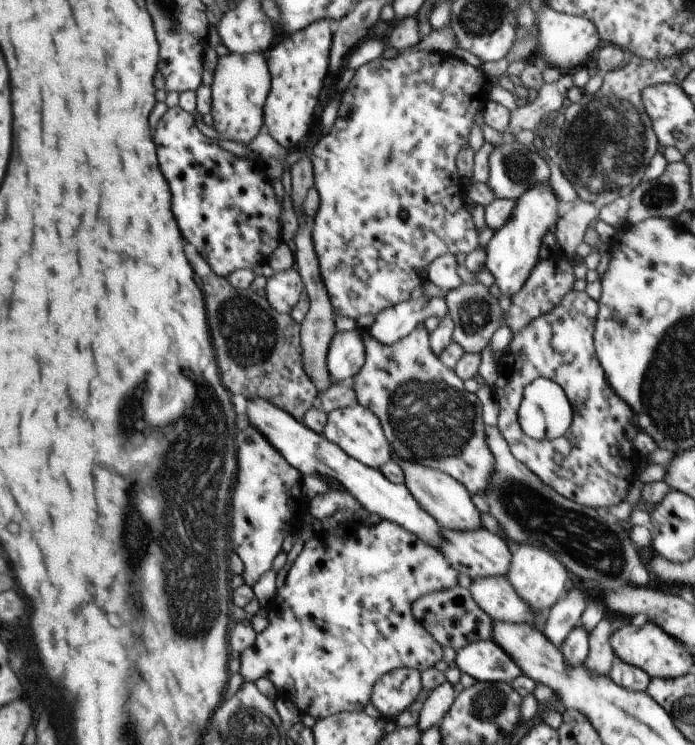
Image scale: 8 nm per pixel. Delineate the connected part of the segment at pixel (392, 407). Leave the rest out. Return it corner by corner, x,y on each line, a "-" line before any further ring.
423,323
417,324
415,329
404,338
384,344
377,342
366,330
360,330
364,342
367,360
360,373
349,382
356,403
367,407
376,415
381,432
389,444
390,456
393,454
399,460
419,463
420,466
439,470
450,478
456,479
468,491
468,494
484,496
488,492
492,476
496,473
496,462
492,452
488,450
486,427
481,420
481,406
473,390
465,386
465,380
460,379
452,369
444,366
433,355
430,335

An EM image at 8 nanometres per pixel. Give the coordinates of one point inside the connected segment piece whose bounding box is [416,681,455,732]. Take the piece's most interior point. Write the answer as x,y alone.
436,703

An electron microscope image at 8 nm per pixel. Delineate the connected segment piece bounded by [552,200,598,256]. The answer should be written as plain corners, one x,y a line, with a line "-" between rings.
580,200
557,218
552,232
565,255
575,254
575,246
582,242
585,229
598,220
597,214
598,209
593,204

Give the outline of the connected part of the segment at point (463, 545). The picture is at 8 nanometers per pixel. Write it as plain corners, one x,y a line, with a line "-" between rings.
482,527
479,530
471,530
471,532
441,529
441,538
443,540
439,544
438,552
441,552
448,563
461,574
467,575
471,579
507,576
512,562
512,554
509,552
503,537
491,534

